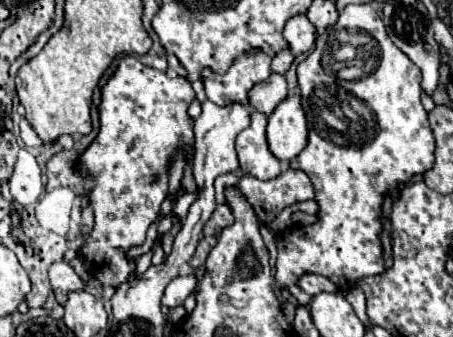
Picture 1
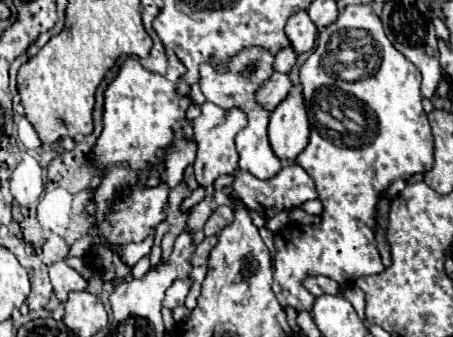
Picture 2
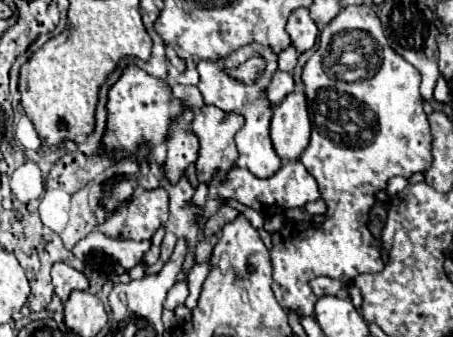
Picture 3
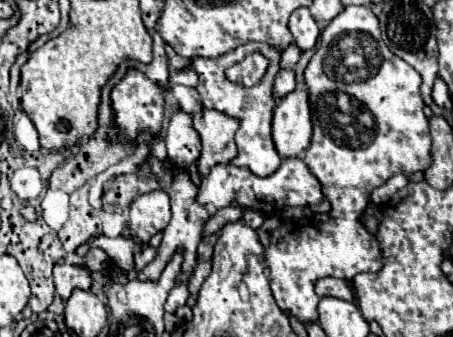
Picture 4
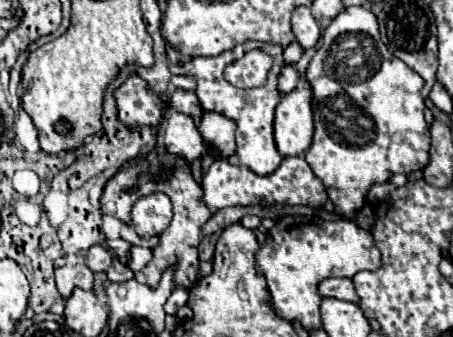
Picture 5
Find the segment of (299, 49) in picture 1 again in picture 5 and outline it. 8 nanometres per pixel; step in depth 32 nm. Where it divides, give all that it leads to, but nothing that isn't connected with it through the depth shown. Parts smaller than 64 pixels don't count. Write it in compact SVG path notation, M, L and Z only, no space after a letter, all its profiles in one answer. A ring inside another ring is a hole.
M300 6L296 8L296 12L292 14L292 30L296 34L296 40L300 42L300 46L304 50L312 48L318 40L320 40L320 26L314 20L312 12L308 6Z

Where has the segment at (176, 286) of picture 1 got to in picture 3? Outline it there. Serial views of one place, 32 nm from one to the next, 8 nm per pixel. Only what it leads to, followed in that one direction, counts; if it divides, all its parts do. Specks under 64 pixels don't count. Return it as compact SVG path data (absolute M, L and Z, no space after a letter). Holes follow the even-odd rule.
M176 282L176 284L170 288L168 296L166 296L164 308L166 308L166 310L174 310L176 306L182 306L186 298L188 298L188 284L186 284L186 282Z

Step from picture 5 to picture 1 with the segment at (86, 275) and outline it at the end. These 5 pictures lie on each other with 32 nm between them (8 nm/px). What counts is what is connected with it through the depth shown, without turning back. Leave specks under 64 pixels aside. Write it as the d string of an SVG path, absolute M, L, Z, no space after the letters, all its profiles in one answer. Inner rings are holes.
M64 260L62 262L54 262L50 266L50 284L52 284L52 290L54 290L56 300L60 304L66 302L68 292L72 292L72 290L84 290L84 280Z

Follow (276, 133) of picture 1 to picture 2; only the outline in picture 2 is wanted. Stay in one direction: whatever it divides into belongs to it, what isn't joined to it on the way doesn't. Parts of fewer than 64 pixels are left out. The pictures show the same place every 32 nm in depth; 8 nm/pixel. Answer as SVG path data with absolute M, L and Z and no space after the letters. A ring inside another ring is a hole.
M292 90L270 116L268 136L274 154L284 162L294 162L306 148L310 136L310 122L300 90Z

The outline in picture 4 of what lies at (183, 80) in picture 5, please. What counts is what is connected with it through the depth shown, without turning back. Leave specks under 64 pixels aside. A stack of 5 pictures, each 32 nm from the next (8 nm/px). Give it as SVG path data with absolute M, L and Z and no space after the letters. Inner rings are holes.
M182 71L172 77L174 84L190 86L196 88L198 84L198 75L194 71Z

